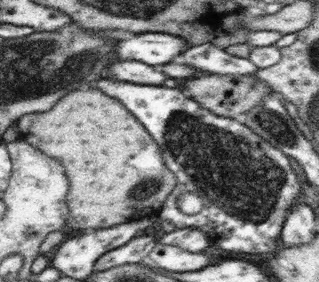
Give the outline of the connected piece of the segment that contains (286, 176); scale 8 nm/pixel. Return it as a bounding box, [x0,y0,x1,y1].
[100,80,302,254]

